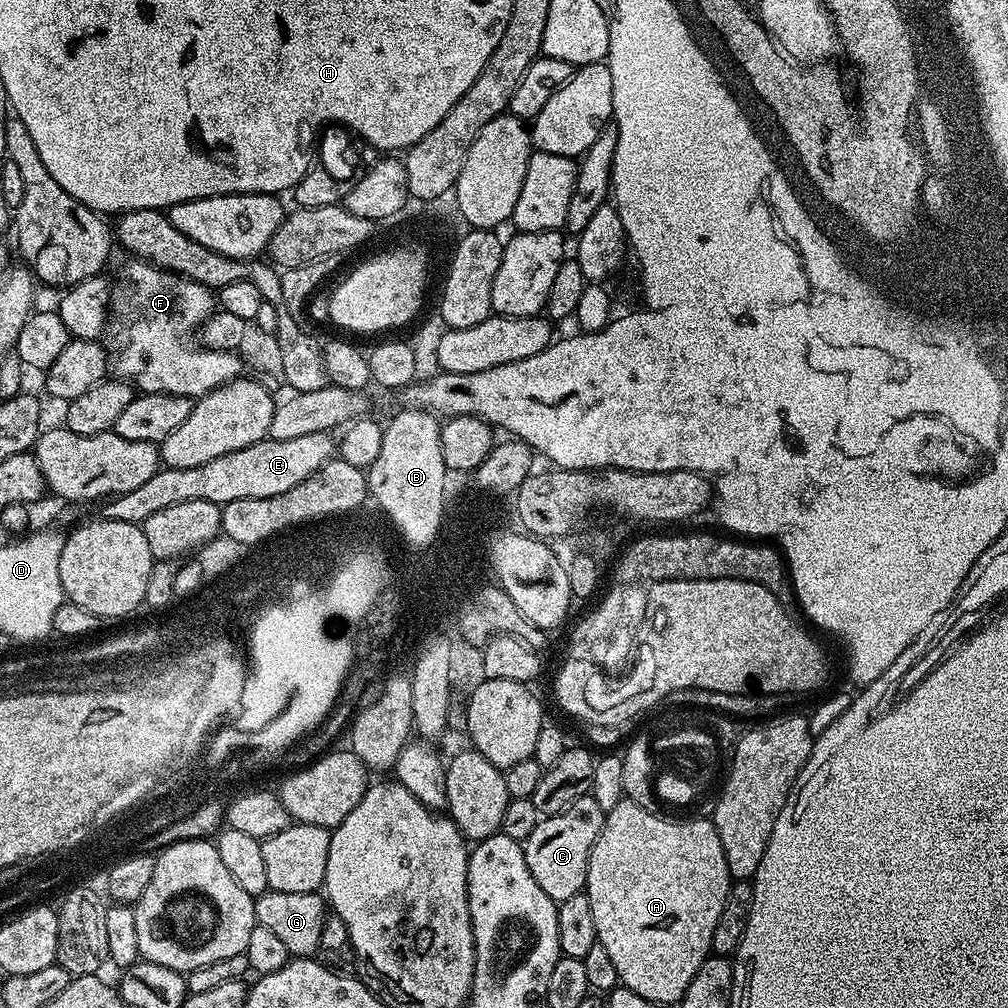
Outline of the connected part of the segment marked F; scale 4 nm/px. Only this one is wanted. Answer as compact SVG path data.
M132 258L128 262L124 268L128 296L120 300L120 320L124 325L106 336L107 367L111 375L131 382L141 393L169 392L193 398L241 379L240 371L245 371L246 365L235 351L216 351L191 340L202 322L214 312L210 289L190 277L164 271L142 259Z

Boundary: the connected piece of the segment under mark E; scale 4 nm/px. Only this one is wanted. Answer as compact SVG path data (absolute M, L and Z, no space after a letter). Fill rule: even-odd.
M326 432L302 434L302 438L285 440L265 438L242 450L222 454L222 458L214 458L214 462L206 462L202 466L161 467L150 478L150 482L142 482L138 490L119 493L111 501L113 504L106 512L107 519L143 525L144 520L150 518L150 514L166 510L166 506L174 506L174 502L201 500L223 506L235 500L286 494L286 490L294 490L294 486L313 476L320 467L333 459L331 456L337 451L338 444L335 439L331 440L332 438Z

